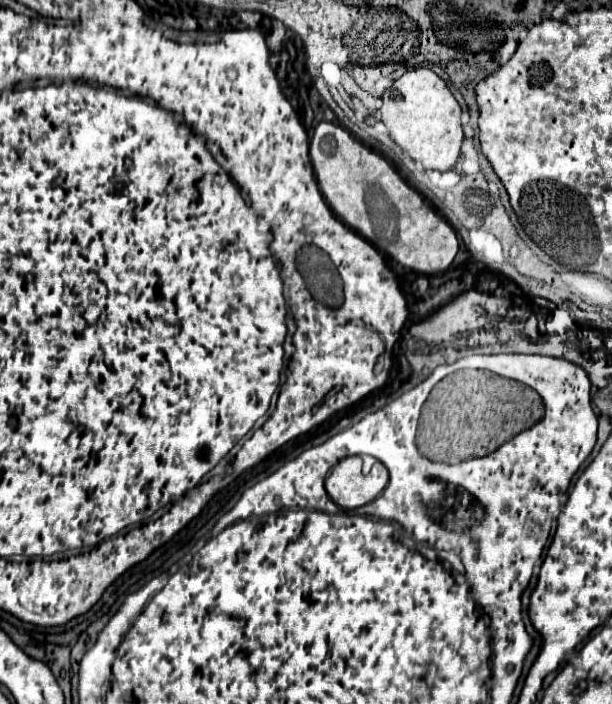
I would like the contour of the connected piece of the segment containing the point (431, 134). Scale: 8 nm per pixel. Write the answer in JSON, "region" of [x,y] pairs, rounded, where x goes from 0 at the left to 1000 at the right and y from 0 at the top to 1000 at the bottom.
{"region":[[[680,97],[654,108],[624,136],[624,173],[634,179],[641,199],[696,241],[735,241],[752,222],[755,153],[739,136],[732,119],[699,97]]]}

